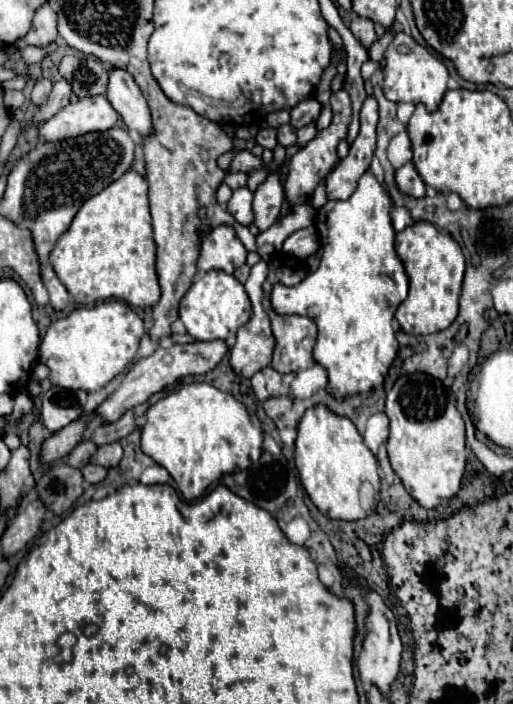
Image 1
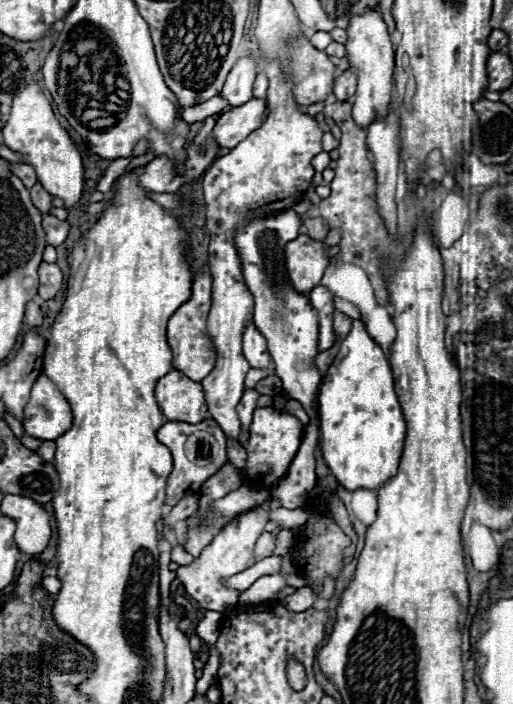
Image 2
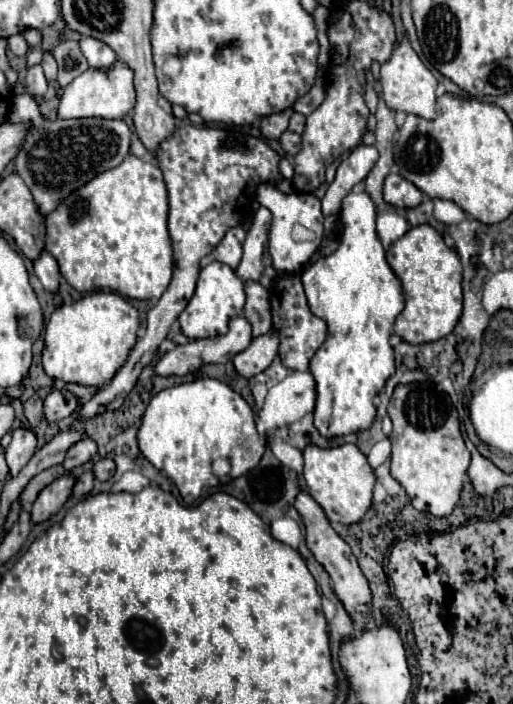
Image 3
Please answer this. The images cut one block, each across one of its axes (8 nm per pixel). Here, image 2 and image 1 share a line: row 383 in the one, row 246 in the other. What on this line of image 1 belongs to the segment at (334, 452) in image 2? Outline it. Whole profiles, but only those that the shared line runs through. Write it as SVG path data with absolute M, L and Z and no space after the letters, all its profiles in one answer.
M366 172L350 198L344 201L328 200L317 211L315 226L322 249L318 270L304 278L298 286L288 288L278 284L272 290L272 306L278 314L300 314L316 322L318 342L314 346L314 360L326 368L328 384L336 400L344 400L380 386L398 352L392 320L396 308L408 296L408 276L394 252L396 232L390 222L390 204L392 202L384 194L380 182L370 172Z

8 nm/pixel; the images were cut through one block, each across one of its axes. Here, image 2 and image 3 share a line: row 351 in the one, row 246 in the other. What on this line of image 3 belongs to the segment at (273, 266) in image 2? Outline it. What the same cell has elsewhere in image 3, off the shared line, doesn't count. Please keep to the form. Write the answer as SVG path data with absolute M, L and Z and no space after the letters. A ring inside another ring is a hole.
M262 184L262 186L258 186L258 202L272 212L272 222L268 228L268 252L270 252L276 272L278 274L302 272L324 238L324 214L320 210L320 200L314 194L302 194L302 192L284 194L278 188L274 188L272 184ZM296 222L314 230L316 240L314 242L294 242L290 232Z

